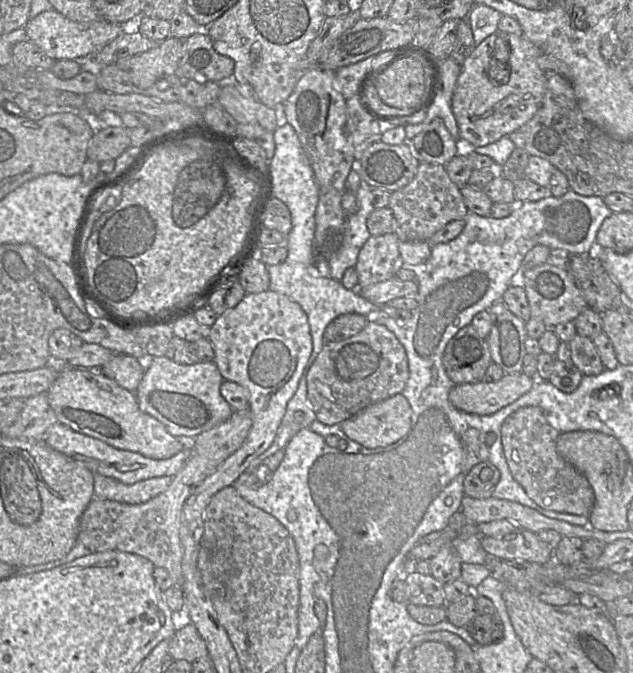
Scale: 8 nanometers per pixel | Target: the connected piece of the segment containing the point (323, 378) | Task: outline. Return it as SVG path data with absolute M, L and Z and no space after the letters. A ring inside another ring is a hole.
M371 317L358 334L324 345L307 375L308 399L318 421L340 424L373 403L401 394L408 378L403 345L392 331Z

